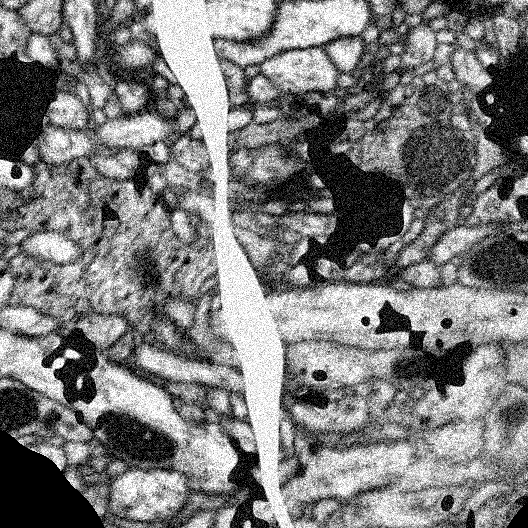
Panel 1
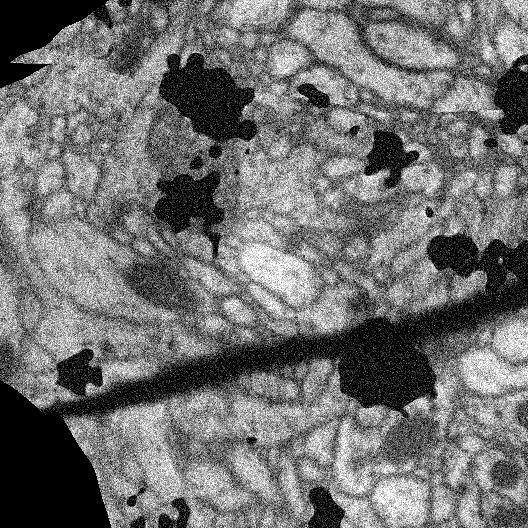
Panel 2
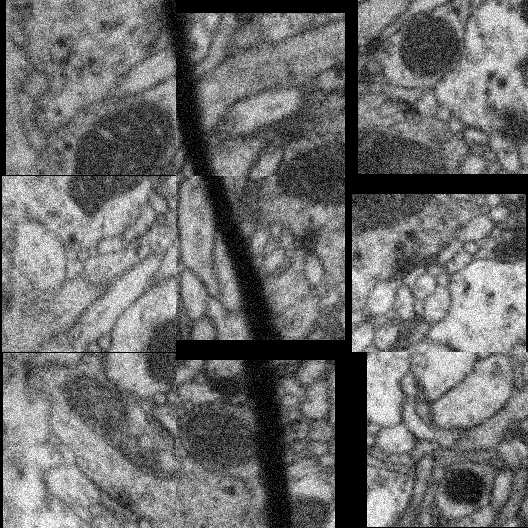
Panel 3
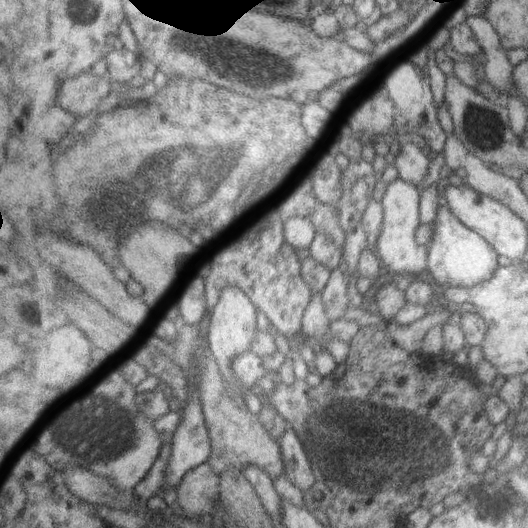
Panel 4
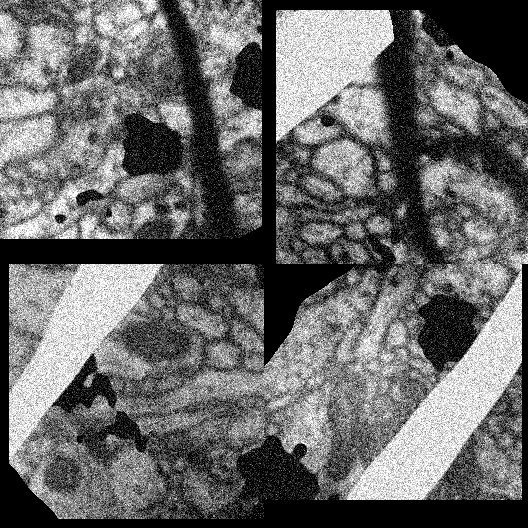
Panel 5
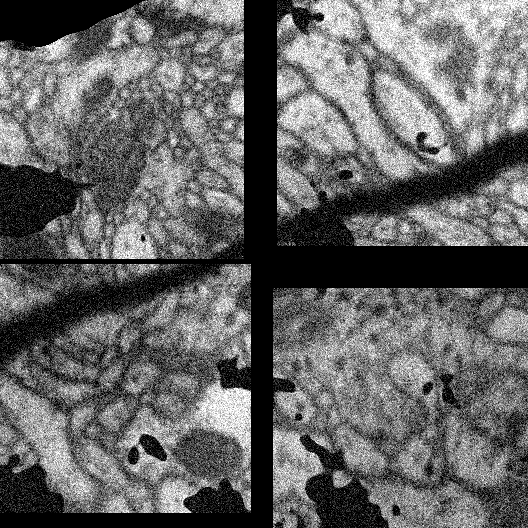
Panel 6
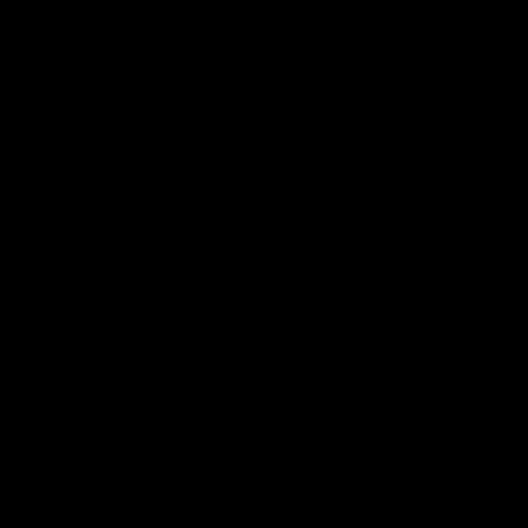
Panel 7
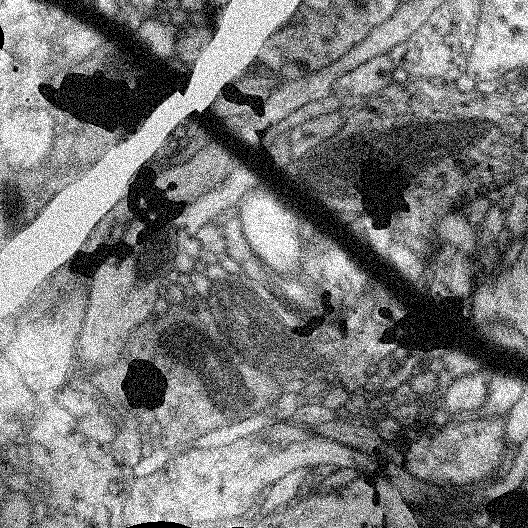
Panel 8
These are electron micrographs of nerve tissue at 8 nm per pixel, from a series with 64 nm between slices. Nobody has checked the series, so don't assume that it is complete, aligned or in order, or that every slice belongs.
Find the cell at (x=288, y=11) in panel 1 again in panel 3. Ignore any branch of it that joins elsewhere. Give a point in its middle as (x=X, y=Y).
(x=442, y=355)

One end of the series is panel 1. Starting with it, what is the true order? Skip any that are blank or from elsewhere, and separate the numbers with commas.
1, 6, 2, 5, 8, 4, 3

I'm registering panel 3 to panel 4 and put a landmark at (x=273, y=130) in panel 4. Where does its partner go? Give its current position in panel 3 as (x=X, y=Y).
(x=211, y=509)

